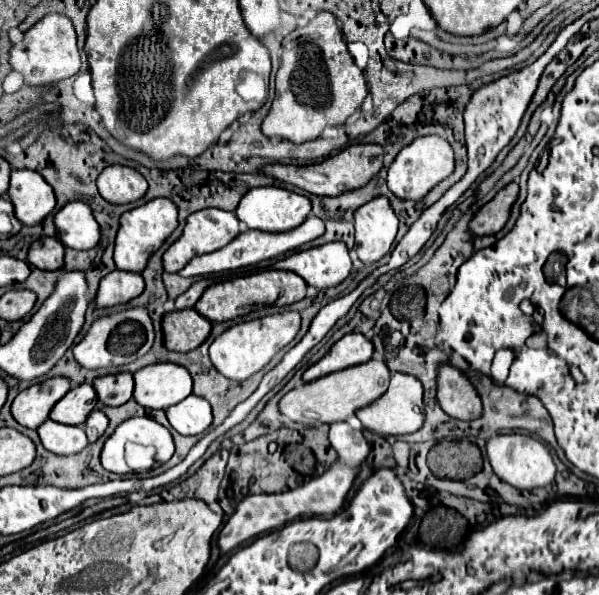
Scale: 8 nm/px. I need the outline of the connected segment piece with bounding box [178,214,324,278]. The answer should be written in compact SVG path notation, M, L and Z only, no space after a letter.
M310 214L306 218L306 222L302 222L298 228L294 230L288 230L288 232L262 232L262 230L246 230L246 232L240 232L230 244L226 244L224 248L216 250L216 252L210 252L206 256L196 256L192 258L192 262L188 262L178 274L188 278L188 276L204 276L204 274L214 274L214 272L224 272L224 270L234 270L234 268L242 268L242 266L252 266L252 264L258 264L262 260L268 260L268 258L274 258L278 254L284 254L284 252L290 252L318 236L324 234L324 220L316 218L314 214Z

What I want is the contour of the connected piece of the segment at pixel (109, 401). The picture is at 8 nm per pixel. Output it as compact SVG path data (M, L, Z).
M118 372L118 374L108 374L100 376L94 380L94 388L98 394L98 400L104 406L122 406L132 398L134 390L134 380L130 372Z

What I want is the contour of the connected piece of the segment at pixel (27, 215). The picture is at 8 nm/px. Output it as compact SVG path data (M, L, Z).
M12 170L8 196L10 196L10 202L14 204L16 218L22 224L28 224L28 226L40 224L56 206L56 198L54 198L52 186L48 186L48 182L44 182L44 178L38 172L32 172L32 170Z

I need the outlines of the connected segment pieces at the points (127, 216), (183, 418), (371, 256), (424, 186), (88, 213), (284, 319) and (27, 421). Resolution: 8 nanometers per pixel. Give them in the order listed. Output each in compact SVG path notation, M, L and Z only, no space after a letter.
M156 198L124 212L120 216L120 230L118 230L116 248L114 248L116 268L128 270L128 272L142 272L150 254L162 246L162 242L174 232L176 226L178 226L176 204L168 198Z
M190 394L180 404L170 406L166 410L166 416L168 416L170 426L178 434L184 434L184 436L202 434L212 424L210 404L204 398L196 396L196 394Z
M376 196L354 212L356 252L362 262L384 258L398 232L398 216L386 196Z
M420 136L412 140L404 150L398 152L394 162L388 168L388 188L402 200L420 200L424 198L438 182L442 182L446 176L450 176L454 170L454 152L444 142L444 138L436 136Z
M80 200L64 204L56 212L54 224L58 230L60 242L68 248L88 250L88 248L96 246L100 240L98 222L94 220L90 206Z
M282 312L270 314L262 318L254 318L248 322L238 322L222 332L210 346L210 360L214 368L230 380L246 380L264 368L276 352L288 346L300 330L300 314L298 312Z
M52 376L40 384L22 390L12 402L12 416L18 424L38 428L50 414L52 406L70 390L66 376Z

